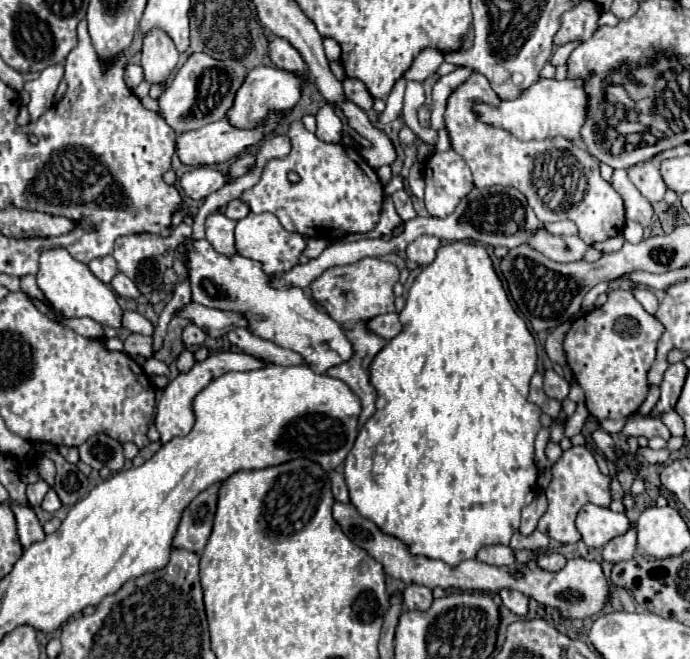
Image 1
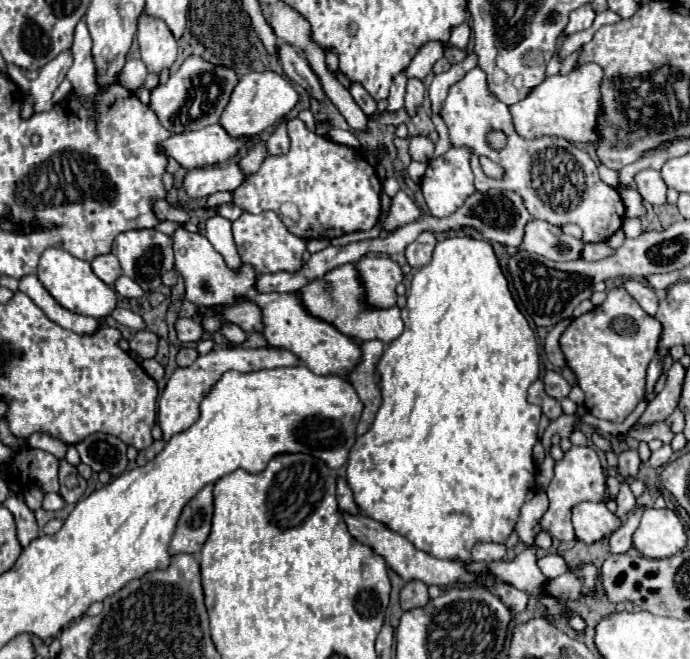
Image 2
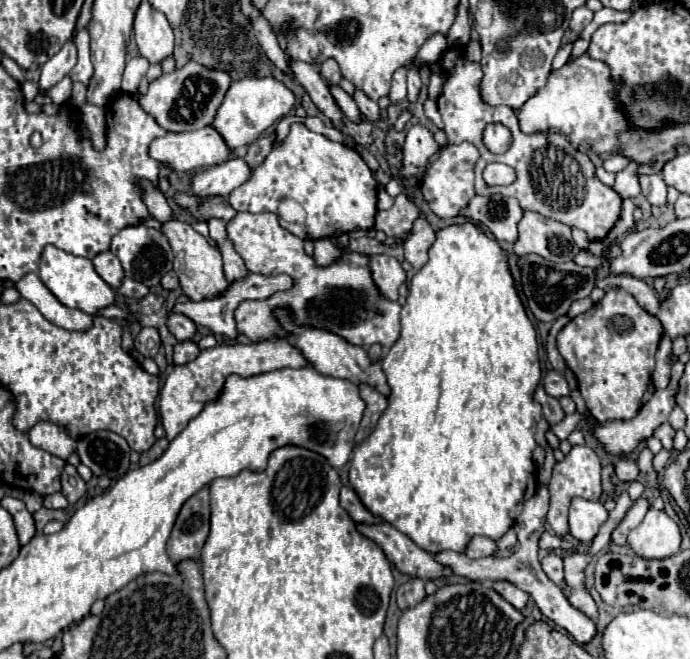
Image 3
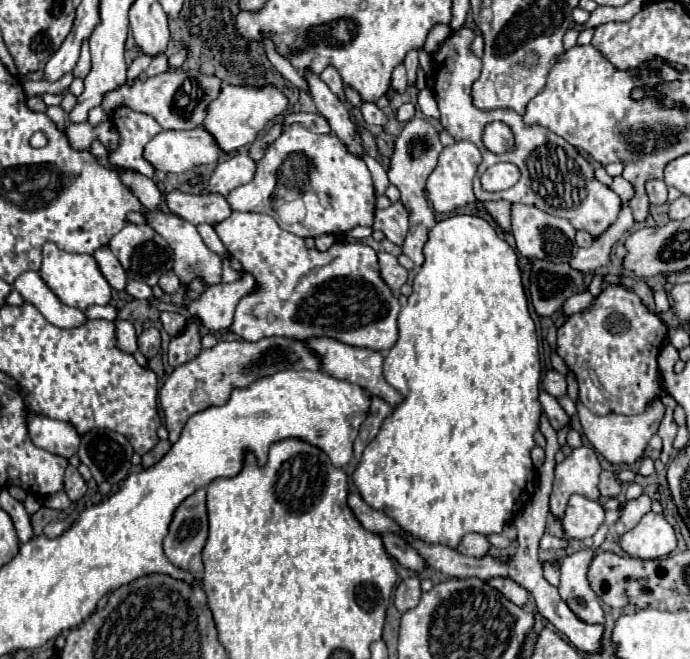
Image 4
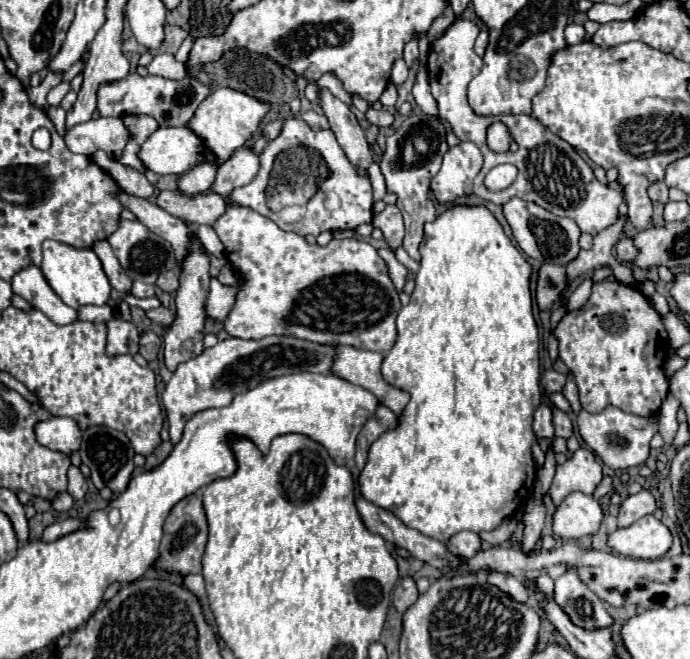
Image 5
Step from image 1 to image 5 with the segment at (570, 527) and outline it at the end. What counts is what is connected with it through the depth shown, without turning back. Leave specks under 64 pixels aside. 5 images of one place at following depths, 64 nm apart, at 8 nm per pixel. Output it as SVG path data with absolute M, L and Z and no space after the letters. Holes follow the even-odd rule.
M578 448L562 466L556 468L556 476L550 488L550 498L554 506L558 506L560 500L564 500L564 496L574 490L590 496L600 484L602 476L602 466L596 460L594 452L590 448Z

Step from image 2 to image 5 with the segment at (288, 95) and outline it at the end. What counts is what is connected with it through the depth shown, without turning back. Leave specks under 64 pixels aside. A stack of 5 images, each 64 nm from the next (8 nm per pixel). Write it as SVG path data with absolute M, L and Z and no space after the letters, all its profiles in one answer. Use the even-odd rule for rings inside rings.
M216 88L196 110L196 116L188 124L192 132L196 132L202 140L204 146L214 154L218 162L224 162L232 156L232 152L240 146L244 146L252 134L258 130L262 118L270 112L268 102L260 102L254 96L248 96L244 92L236 92L232 88Z

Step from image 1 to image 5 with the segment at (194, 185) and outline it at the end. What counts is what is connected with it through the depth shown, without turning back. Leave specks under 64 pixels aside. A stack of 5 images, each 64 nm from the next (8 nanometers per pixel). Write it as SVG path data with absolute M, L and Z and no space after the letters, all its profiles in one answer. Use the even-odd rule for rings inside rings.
M242 146L226 162L218 166L212 190L228 198L234 188L252 182L256 174L258 174L258 154L252 148Z

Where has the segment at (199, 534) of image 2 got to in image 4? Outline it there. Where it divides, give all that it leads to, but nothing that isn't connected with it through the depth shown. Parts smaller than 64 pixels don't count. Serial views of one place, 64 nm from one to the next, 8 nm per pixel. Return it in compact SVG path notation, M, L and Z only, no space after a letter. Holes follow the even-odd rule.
M200 488L188 496L176 510L170 532L164 538L164 552L168 560L188 572L202 572L202 548L208 536L206 490Z

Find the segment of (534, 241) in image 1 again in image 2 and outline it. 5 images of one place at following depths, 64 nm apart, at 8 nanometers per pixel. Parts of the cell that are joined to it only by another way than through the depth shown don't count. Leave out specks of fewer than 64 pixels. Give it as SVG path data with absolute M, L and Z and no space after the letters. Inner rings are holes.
M532 220L526 224L524 230L526 234L522 246L508 247L506 252L509 255L515 254L518 250L528 250L554 262L568 262L578 260L582 254L584 242L564 234L558 226L552 226L542 220Z

